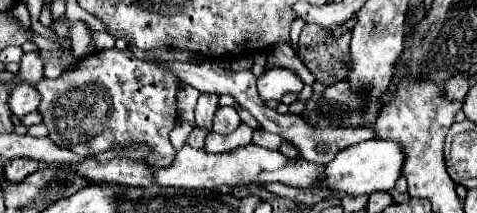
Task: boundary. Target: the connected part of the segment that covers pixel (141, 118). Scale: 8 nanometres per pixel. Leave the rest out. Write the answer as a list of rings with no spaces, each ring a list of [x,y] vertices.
[[[104,49],[78,59],[76,67],[62,73],[58,79],[42,77],[36,83],[36,91],[42,97],[38,113],[48,127],[48,137],[62,149],[90,157],[142,143],[152,151],[146,163],[154,169],[162,169],[176,157],[176,149],[168,135],[178,119],[178,87],[180,81],[174,73],[166,73],[166,69],[158,69],[158,65],[136,59],[130,49]]]

